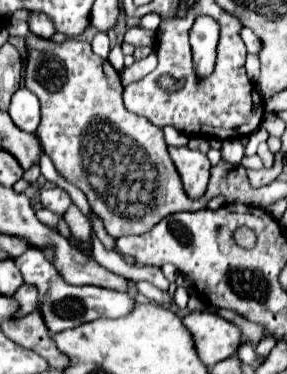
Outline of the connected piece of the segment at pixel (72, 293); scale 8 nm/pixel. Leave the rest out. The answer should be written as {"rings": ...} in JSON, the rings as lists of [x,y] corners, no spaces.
{"rings":[[[26,250],[22,256],[16,258],[16,266],[24,278],[24,284],[38,288],[38,308],[50,332],[62,332],[68,328],[76,328],[96,318],[120,318],[134,308],[134,300],[124,292],[116,292],[116,290],[108,290],[100,286],[66,284],[62,276],[58,274],[58,270],[44,258],[40,250]]]}

